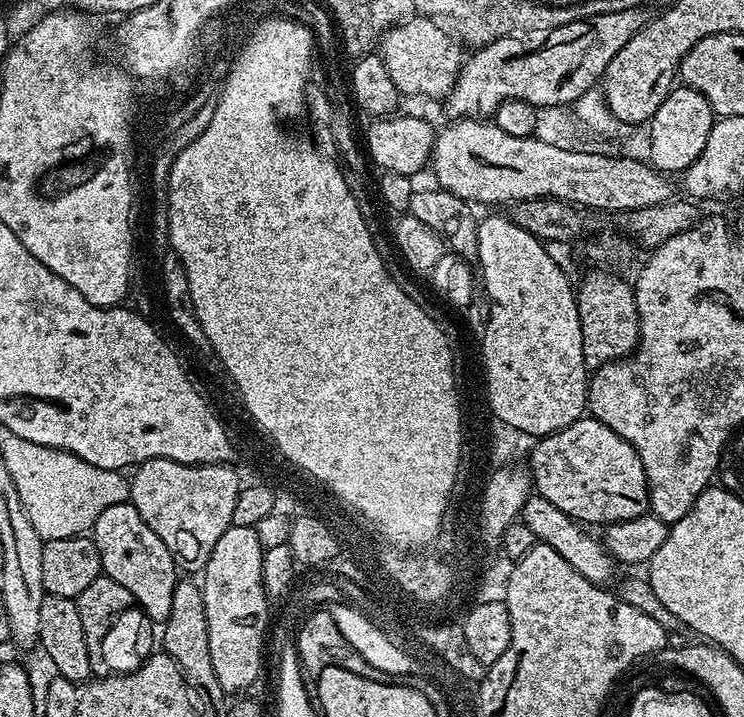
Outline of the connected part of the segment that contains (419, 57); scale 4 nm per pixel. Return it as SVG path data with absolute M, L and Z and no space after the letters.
M416 14L384 33L382 59L386 70L390 70L390 78L394 78L394 86L401 94L422 96L433 102L439 96L440 99L447 97L460 77L460 70L466 63L465 53L460 53L461 45L439 27L439 23Z

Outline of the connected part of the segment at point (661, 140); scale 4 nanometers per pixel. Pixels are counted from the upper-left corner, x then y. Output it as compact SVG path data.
M673 87L646 128L649 132L651 166L664 174L683 173L694 162L694 158L702 154L702 146L706 146L706 138L710 138L713 123L714 113L710 102L706 102L698 90Z

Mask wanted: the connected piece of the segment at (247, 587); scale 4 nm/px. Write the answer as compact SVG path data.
M233 524L232 527L226 530L226 534L222 534L222 538L218 538L218 542L212 548L208 564L202 570L202 576L204 576L204 580L202 579L202 591L204 594L204 605L206 606L208 633L210 634L210 660L214 662L214 674L218 674L218 682L226 694L232 694L232 692L240 692L236 694L247 693L244 691L260 676L260 659L264 656L264 631L267 633L270 628L270 618L268 622L268 603L270 603L270 597L263 584L262 562L264 561L264 549L265 546L259 540L255 528Z

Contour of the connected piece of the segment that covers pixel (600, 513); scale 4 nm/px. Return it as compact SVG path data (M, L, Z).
M581 418L566 426L560 432L551 432L549 436L541 436L535 441L526 460L530 469L530 484L535 495L554 502L562 514L584 526L607 526L617 524L630 518L638 518L649 511L648 479L642 466L642 458L626 442L626 438L618 438L610 426L591 418Z

